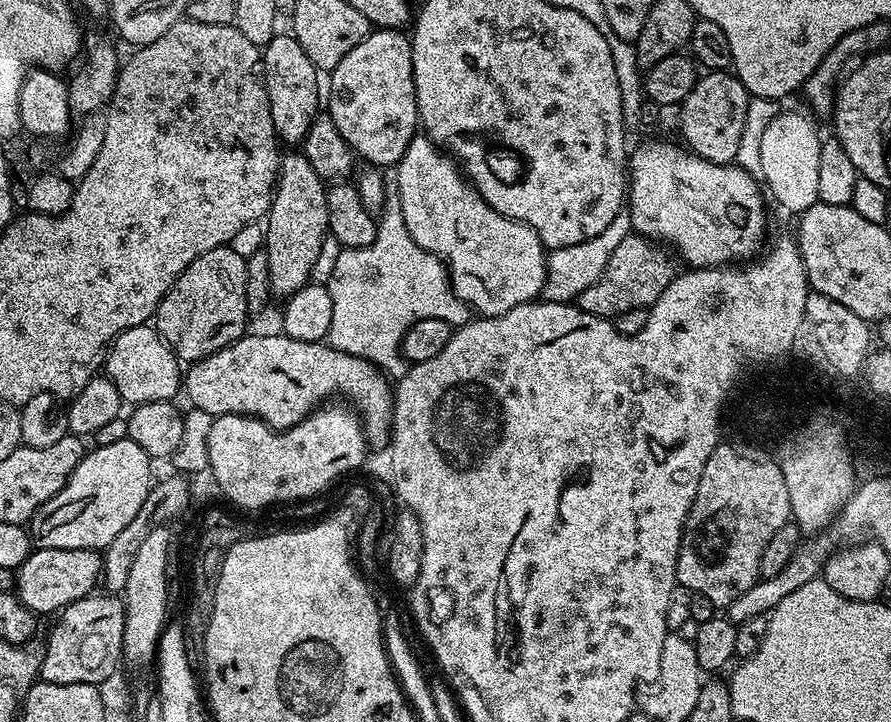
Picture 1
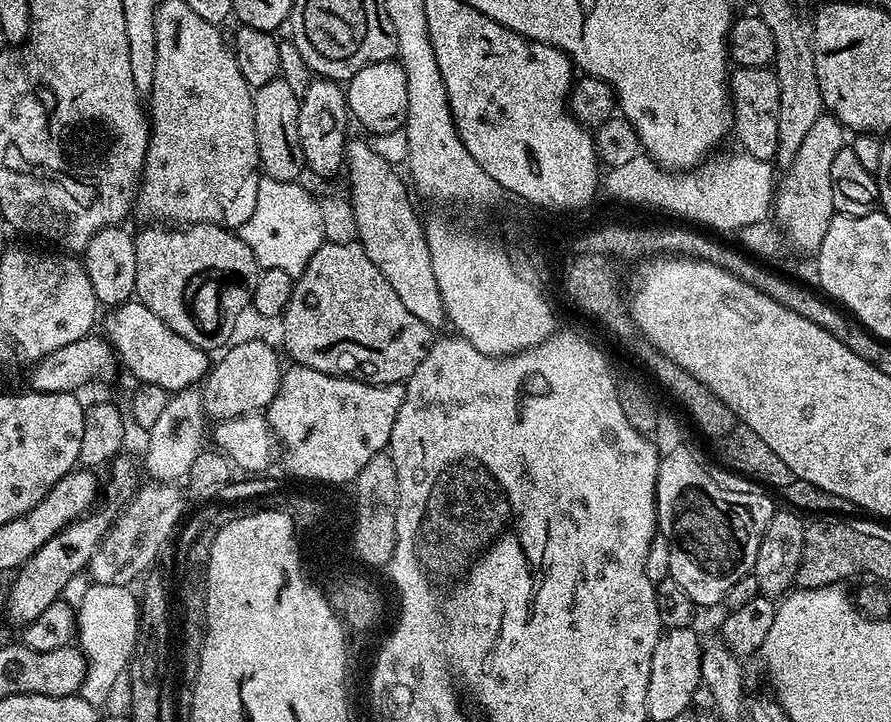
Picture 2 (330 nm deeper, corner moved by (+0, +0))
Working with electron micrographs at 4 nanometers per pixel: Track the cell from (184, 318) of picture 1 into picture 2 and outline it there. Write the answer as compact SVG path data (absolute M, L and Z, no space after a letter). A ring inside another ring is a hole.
M189 224L176 226L173 232L163 232L163 227L144 228L135 233L136 242L136 290L135 299L154 310L174 334L186 338L194 346L205 350L223 349L233 339L236 323L240 320L240 308L248 308L252 302L254 286L258 286L261 266L254 258L250 246L235 231L219 228L217 224ZM204 288L204 293L192 292ZM229 339L229 340L228 340ZM228 340L228 341L227 341ZM225 343L225 344L224 344ZM224 344L224 345L223 345Z

